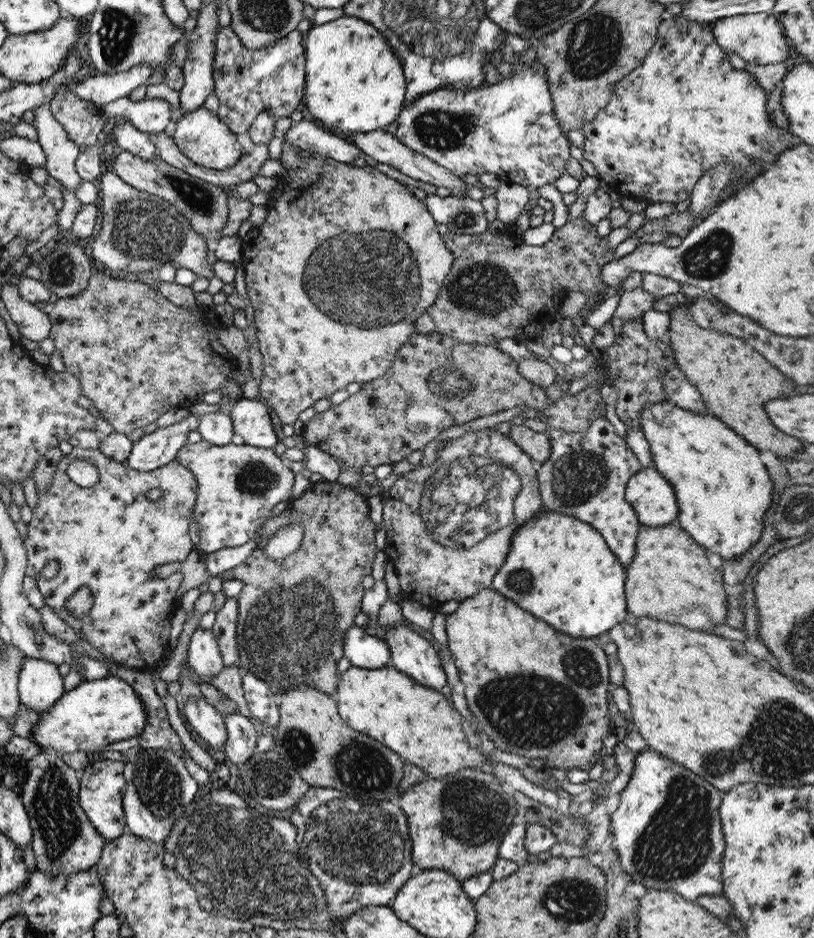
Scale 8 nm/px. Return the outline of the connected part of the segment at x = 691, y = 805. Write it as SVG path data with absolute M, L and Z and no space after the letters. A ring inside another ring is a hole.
M649 748L639 752L633 758L628 782L618 794L618 806L610 812L611 840L617 848L621 870L646 890L673 891L688 901L699 895L723 896L721 859L725 842L718 814L722 795L722 791L669 758Z

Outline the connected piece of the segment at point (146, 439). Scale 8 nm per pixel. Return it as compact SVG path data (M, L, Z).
M187 413L167 427L157 427L132 442L125 463L132 470L152 472L178 456L180 447L187 441L187 433L196 430L200 416Z

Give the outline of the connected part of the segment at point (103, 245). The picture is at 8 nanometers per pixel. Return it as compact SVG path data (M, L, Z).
M103 168L98 181L96 188L101 194L101 228L92 240L91 249L86 249L90 259L98 268L107 273L115 271L155 273L163 264L168 263L175 269L185 268L207 280L212 277L215 269L205 260L208 252L206 239L193 231L189 220L181 212L161 198L132 188L108 168Z

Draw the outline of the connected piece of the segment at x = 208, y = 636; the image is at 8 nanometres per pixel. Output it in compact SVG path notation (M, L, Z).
M196 627L186 650L187 665L196 675L205 678L217 676L223 669L215 637L209 629Z

